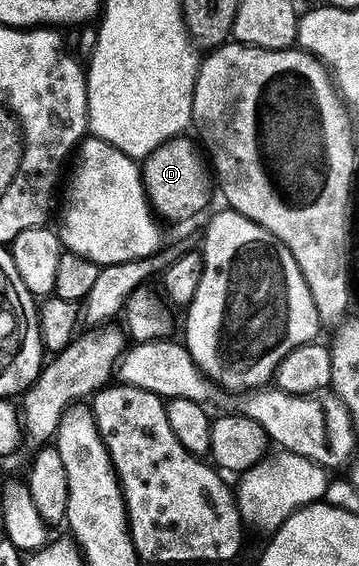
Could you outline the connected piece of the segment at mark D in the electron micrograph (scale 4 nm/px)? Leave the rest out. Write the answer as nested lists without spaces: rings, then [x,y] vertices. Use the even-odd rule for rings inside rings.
[[[185,136],[175,138],[155,150],[142,165],[148,202],[160,219],[187,222],[197,217],[211,202],[213,178],[204,157],[201,158],[198,145],[194,144]]]

